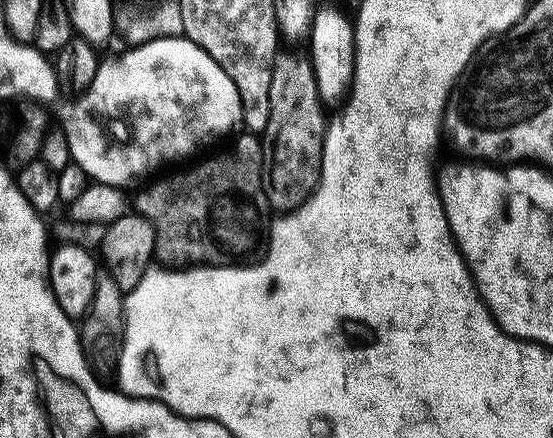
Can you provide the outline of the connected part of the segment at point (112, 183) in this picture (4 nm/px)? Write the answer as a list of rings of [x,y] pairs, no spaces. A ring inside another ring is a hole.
[[[162,34],[156,40],[138,42],[135,45],[135,48],[130,48],[127,52],[112,57],[111,60],[103,59],[99,63],[96,78],[92,78],[92,82],[77,97],[78,109],[70,116],[70,120],[74,124],[64,128],[64,135],[70,147],[71,161],[81,166],[88,173],[89,179],[93,183],[107,184],[112,188],[125,189],[126,184],[140,179],[141,176],[148,175],[149,172],[156,171],[161,164],[170,164],[173,160],[182,160],[185,156],[192,155],[197,148],[202,148],[205,144],[210,144],[213,140],[228,135],[234,127],[239,127],[242,124],[242,103],[240,102],[240,94],[236,90],[236,82],[232,78],[228,78],[228,74],[224,74],[220,62],[216,62],[216,58],[212,58],[207,52],[200,50],[200,46],[196,46],[196,42],[186,39],[185,35],[182,34]]]

